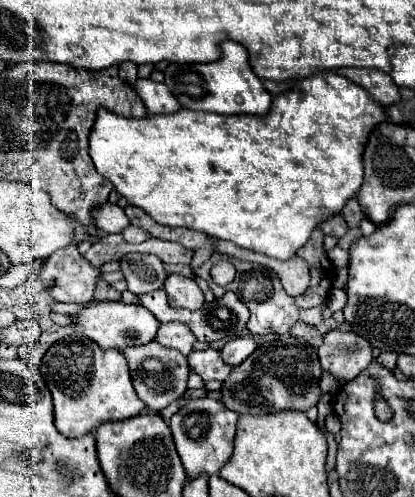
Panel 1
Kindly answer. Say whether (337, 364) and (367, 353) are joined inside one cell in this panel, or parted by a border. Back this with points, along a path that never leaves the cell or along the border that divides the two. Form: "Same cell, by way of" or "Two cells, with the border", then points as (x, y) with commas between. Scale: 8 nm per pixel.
Same cell, by way of (352, 355)

